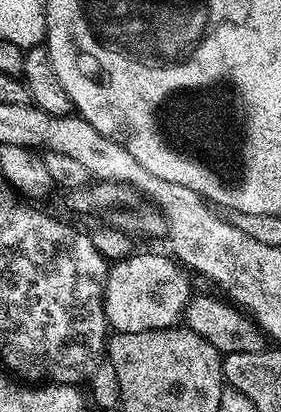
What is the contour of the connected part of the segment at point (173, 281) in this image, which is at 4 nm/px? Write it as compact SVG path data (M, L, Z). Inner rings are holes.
M133 253L127 255L124 259L115 260L109 266L108 277L102 283L102 315L107 326L113 332L146 333L150 329L174 327L181 322L184 306L188 303L194 288L188 284L187 277L189 278L189 276L177 263L177 260L167 254L164 255L139 255L139 253Z

